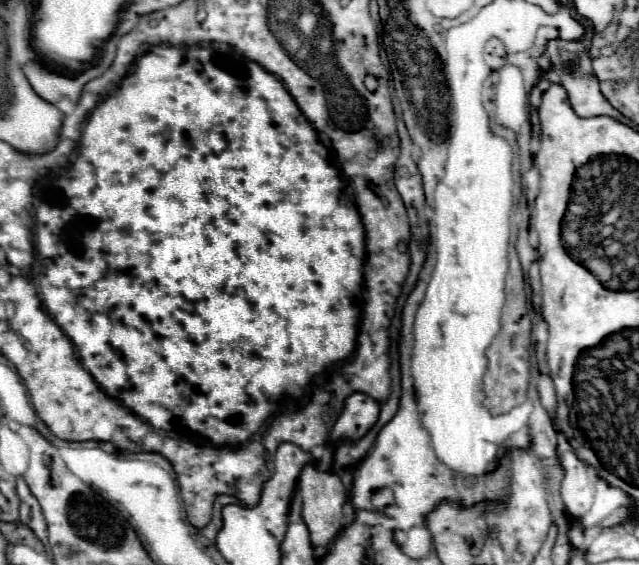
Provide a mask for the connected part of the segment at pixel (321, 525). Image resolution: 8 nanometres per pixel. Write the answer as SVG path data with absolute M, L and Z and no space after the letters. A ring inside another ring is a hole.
M307 466L301 470L299 486L301 486L301 498L303 498L301 516L309 528L311 544L313 544L313 548L315 546L329 546L341 532L341 516L343 516L343 506L347 502L341 478L337 474L319 472L315 466Z

